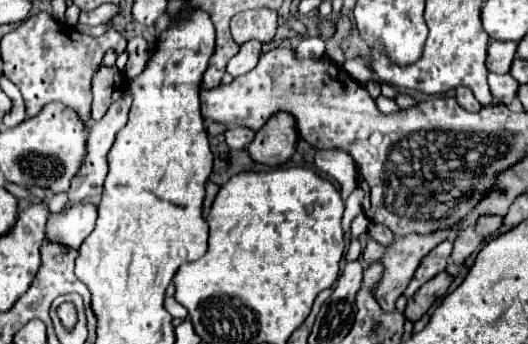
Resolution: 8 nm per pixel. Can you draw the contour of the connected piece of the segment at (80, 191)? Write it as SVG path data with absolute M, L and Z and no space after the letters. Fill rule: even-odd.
M124 91L124 97L120 97L116 103L112 103L110 109L108 109L108 113L98 123L94 123L94 129L90 129L90 135L88 135L88 155L86 155L86 161L84 161L84 169L80 169L80 173L76 175L76 179L72 181L72 187L68 191L70 205L82 201L88 195L100 195L102 193L104 179L108 175L108 151L112 149L112 145L116 141L116 133L128 121L130 103L132 103L132 91Z

